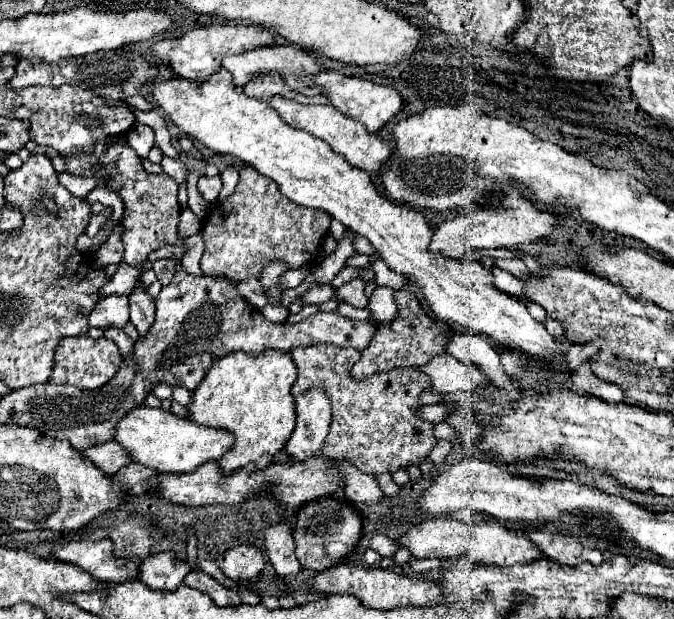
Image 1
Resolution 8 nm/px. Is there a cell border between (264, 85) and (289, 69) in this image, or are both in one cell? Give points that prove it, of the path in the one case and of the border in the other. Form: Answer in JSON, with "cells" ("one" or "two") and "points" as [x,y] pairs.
{"cells":"two","points":[[242,89],[252,79],[256,79],[257,76],[265,75],[269,72],[278,72],[278,75],[285,79],[289,88],[308,97],[321,94]]}

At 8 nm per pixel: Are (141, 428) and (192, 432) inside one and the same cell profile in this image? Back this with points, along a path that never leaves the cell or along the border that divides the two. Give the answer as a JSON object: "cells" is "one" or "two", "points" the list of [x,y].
{"cells":"one","points":[[166,439]]}

